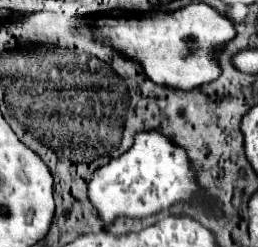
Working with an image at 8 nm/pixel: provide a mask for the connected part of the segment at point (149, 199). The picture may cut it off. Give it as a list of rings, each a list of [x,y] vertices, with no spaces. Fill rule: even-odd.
[[[157,131],[137,133],[133,147],[95,171],[89,183],[89,199],[97,207],[101,219],[111,223],[115,217],[149,217],[177,201],[195,201],[195,171],[185,149],[173,145]]]

